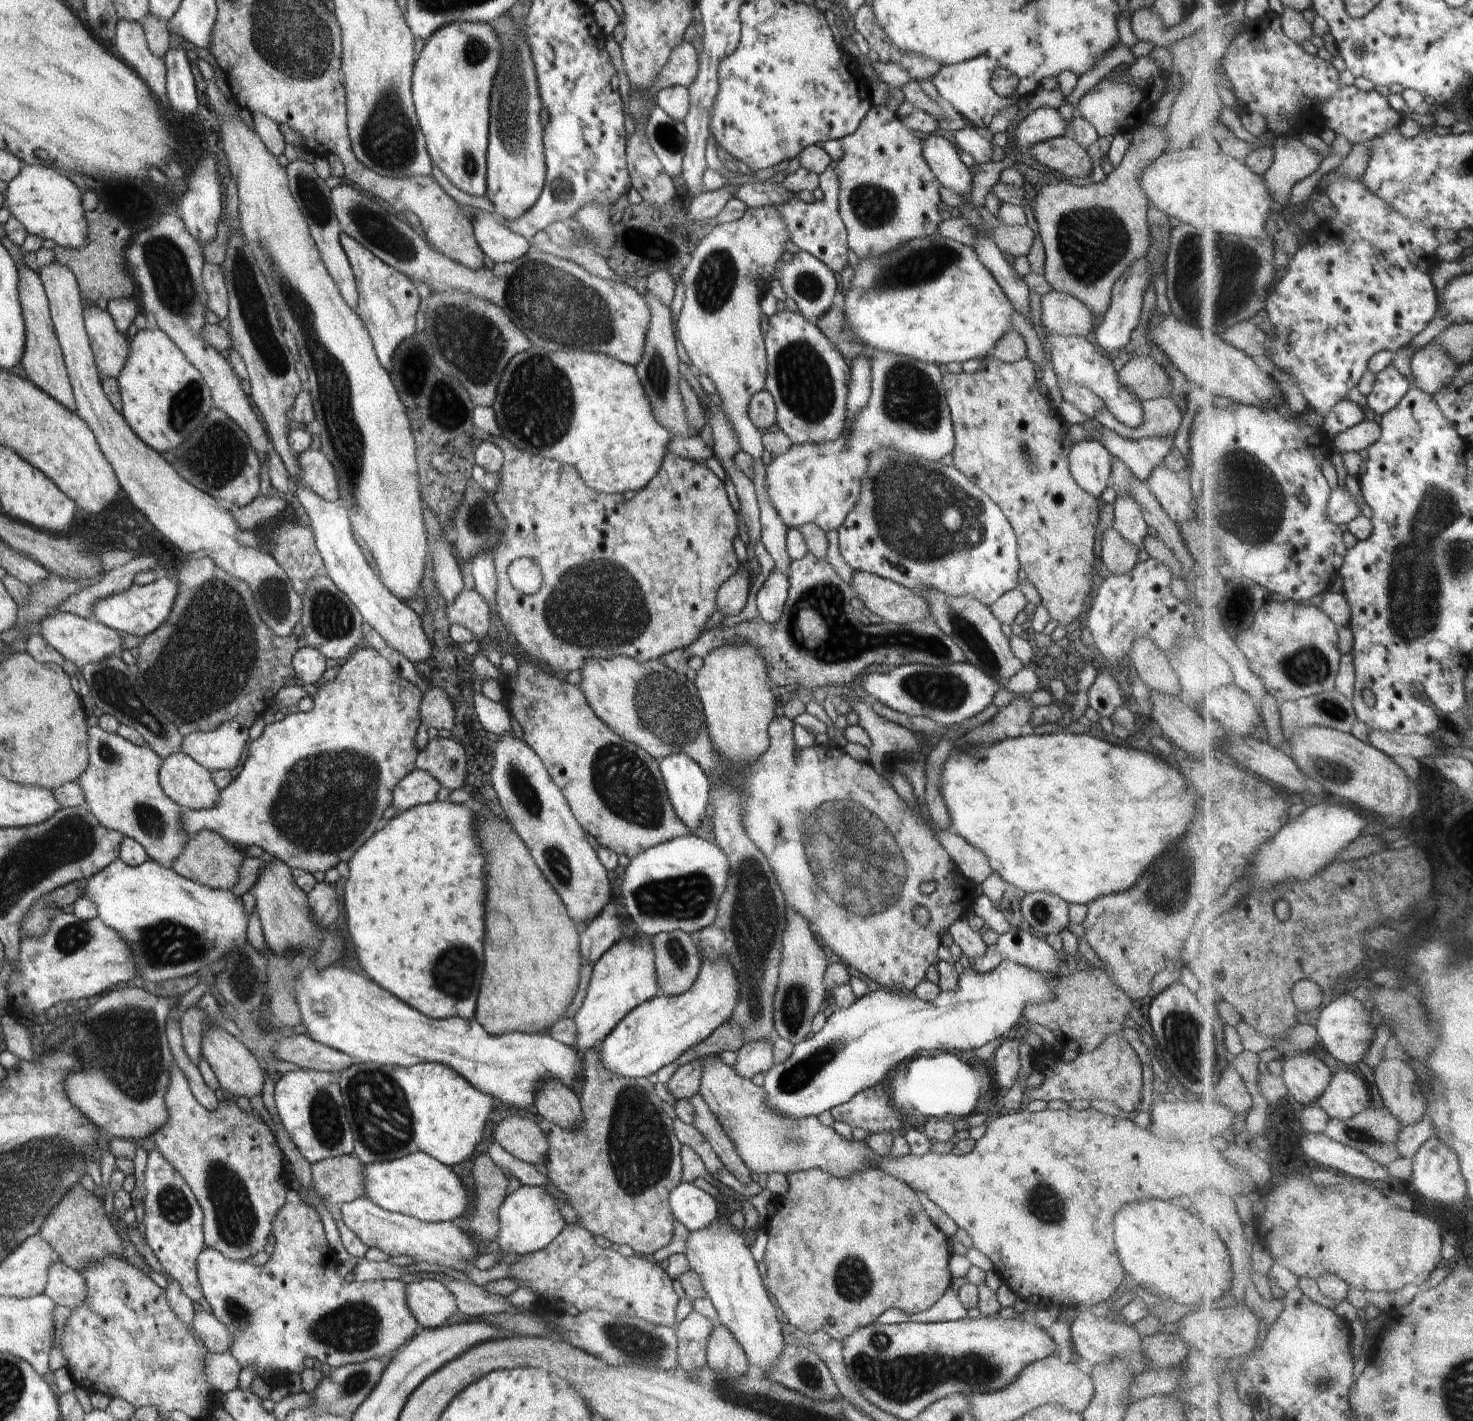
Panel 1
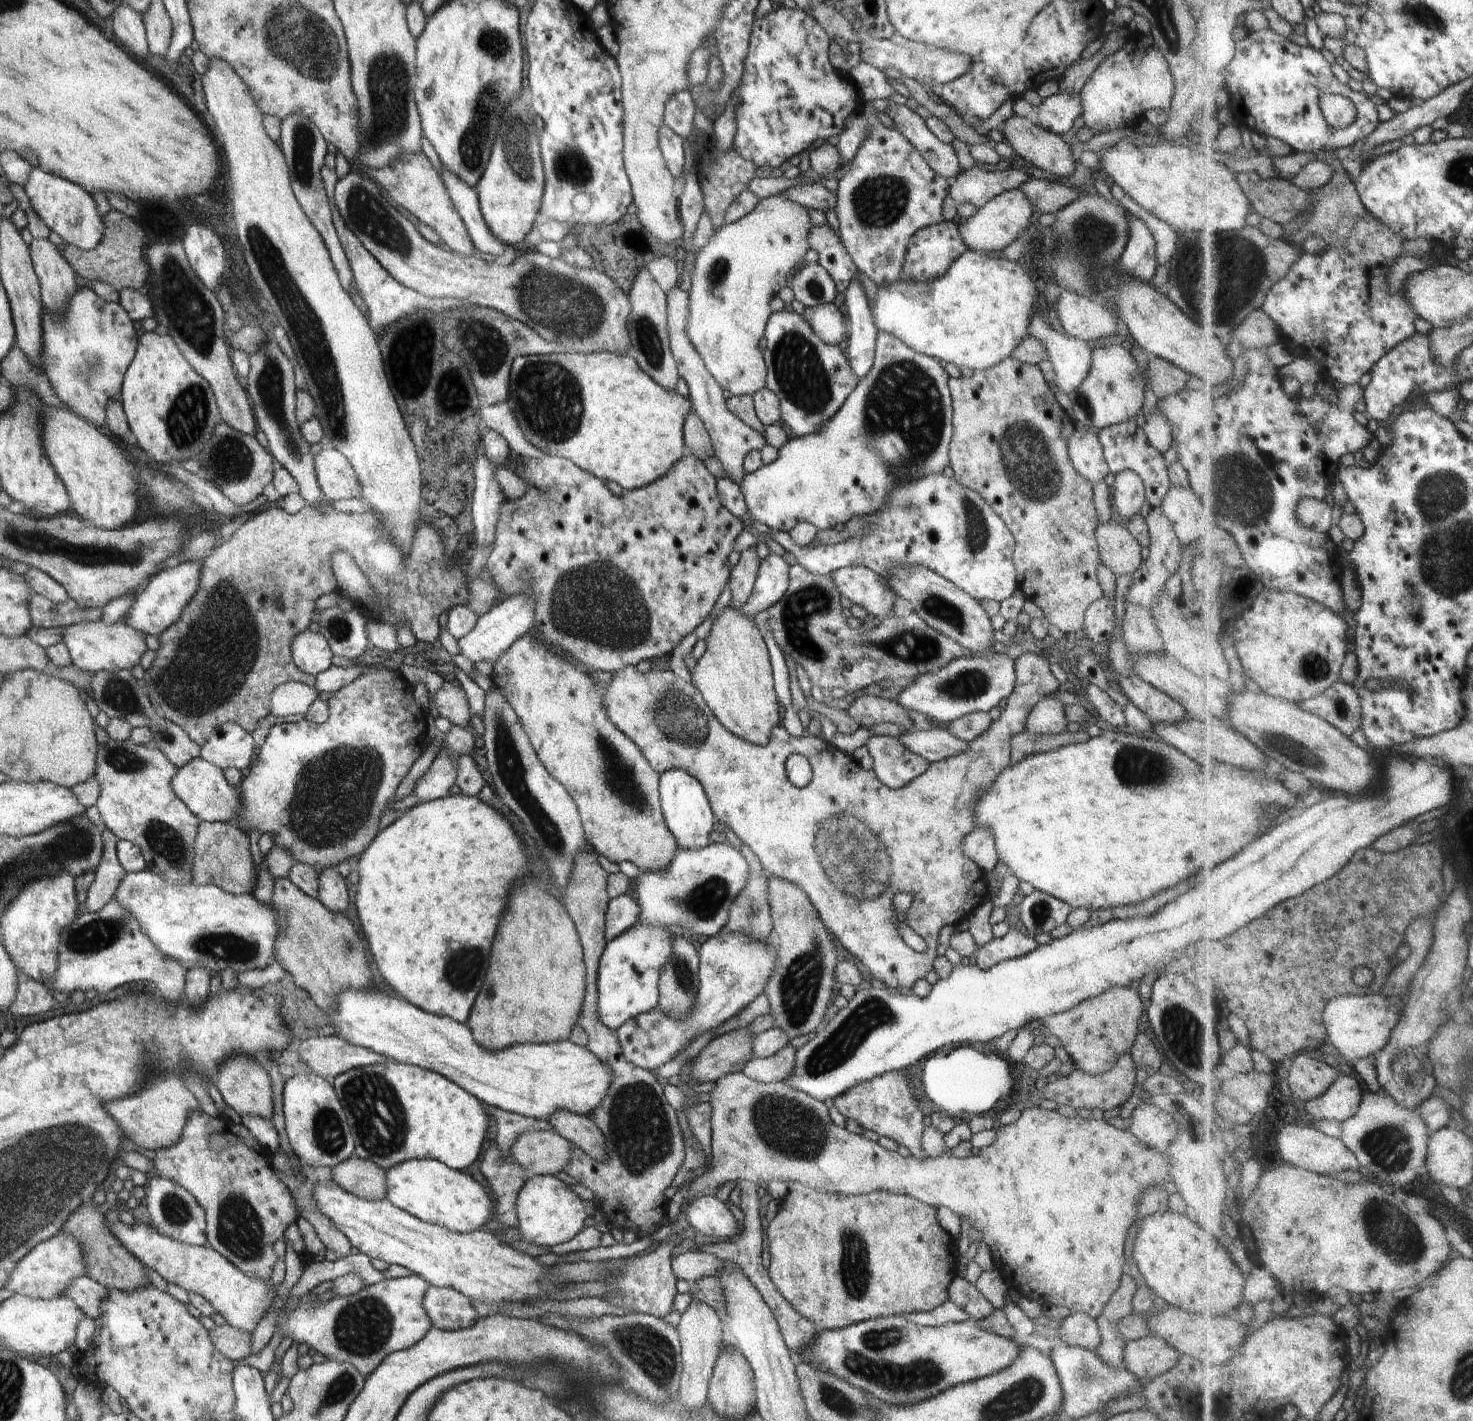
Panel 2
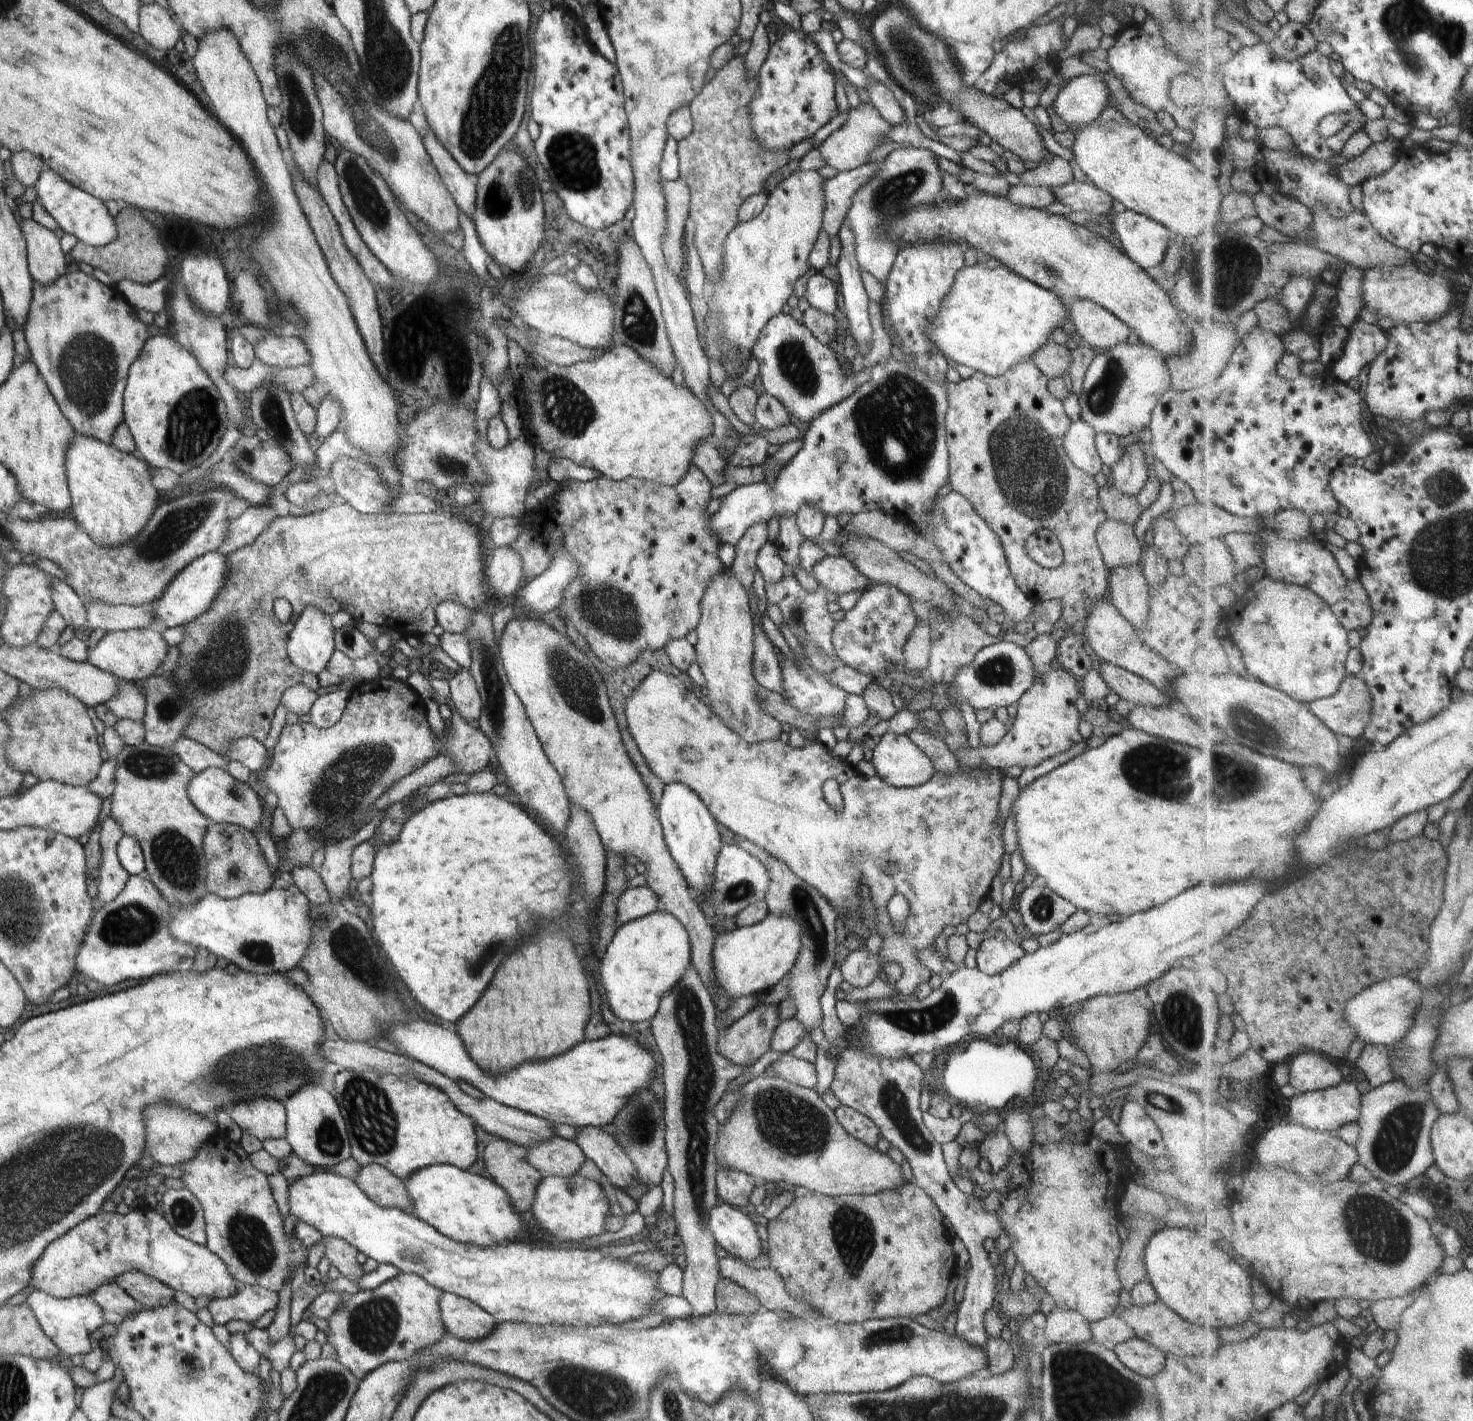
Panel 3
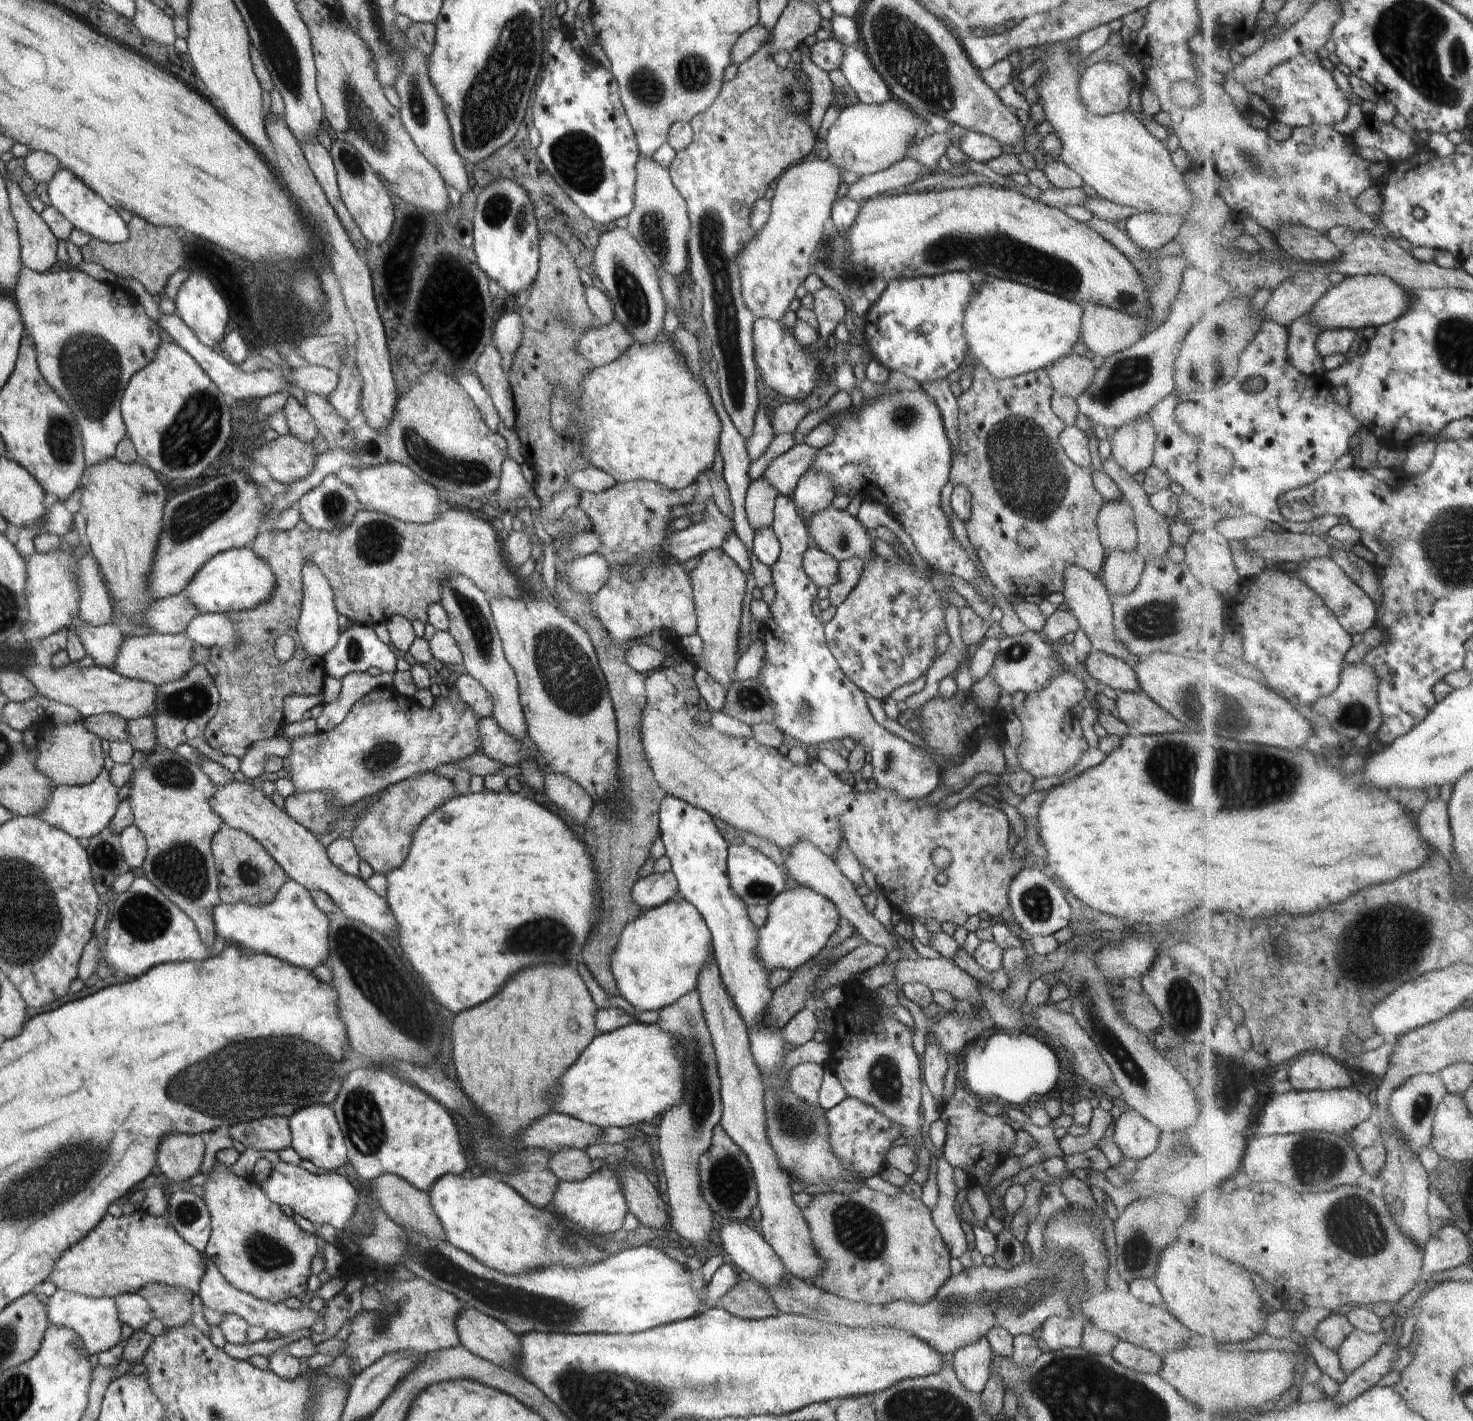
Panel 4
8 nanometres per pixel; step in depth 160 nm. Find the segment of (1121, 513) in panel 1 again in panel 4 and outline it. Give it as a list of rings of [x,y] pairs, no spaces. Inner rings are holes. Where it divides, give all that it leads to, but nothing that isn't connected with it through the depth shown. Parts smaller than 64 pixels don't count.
[[[1148,415],[1110,432],[1111,455],[1132,476],[1153,464],[1153,452],[1157,434]]]

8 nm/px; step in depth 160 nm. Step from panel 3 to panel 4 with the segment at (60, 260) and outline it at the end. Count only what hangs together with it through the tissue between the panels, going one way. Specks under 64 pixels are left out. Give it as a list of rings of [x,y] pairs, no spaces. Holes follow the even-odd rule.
[[[10,174],[6,175],[5,183],[11,213],[17,226],[21,261],[34,272],[46,272],[57,261],[57,238],[42,217],[30,206],[23,190],[20,190],[20,185]]]

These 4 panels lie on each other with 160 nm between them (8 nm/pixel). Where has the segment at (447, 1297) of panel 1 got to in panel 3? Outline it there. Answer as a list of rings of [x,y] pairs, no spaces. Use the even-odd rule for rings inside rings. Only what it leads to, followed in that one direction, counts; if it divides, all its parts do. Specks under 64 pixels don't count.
[[[443,1292],[439,1305],[445,1329],[458,1340],[482,1340],[498,1324],[489,1312],[482,1310],[475,1302],[452,1293]]]

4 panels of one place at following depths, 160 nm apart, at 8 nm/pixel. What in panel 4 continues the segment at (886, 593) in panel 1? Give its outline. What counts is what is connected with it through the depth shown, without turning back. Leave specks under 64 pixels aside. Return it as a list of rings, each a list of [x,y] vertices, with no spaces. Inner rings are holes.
[[[810,546],[804,553],[802,562],[804,572],[817,587],[826,586],[828,588],[836,582],[839,562],[824,551]]]

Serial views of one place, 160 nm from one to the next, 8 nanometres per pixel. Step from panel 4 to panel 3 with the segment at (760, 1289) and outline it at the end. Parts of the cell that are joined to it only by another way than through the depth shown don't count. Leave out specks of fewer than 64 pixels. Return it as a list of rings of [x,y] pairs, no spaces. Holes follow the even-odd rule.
[[[724,1277],[716,1283],[715,1303],[718,1311],[731,1315],[751,1315],[762,1310],[756,1296]]]

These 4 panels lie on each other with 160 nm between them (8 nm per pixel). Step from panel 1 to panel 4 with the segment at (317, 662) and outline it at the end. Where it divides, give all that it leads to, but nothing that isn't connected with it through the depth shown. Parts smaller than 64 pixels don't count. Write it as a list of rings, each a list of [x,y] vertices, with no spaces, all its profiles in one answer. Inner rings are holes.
[[[304,561],[301,568],[303,580],[303,601],[301,604],[301,615],[297,624],[297,631],[301,643],[307,653],[320,657],[330,652],[338,642],[341,634],[338,626],[339,612],[335,607],[334,593],[325,574],[312,561]]]

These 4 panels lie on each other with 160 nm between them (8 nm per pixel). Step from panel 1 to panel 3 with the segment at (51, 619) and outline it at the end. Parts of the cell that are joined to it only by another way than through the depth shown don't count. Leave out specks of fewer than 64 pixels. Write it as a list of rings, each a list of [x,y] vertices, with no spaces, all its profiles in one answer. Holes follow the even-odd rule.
[[[130,629],[127,631],[112,631],[105,634],[93,650],[87,647],[87,662],[104,672],[115,674],[124,681],[145,681],[154,675],[160,664],[166,660],[169,644],[160,634],[159,629]]]

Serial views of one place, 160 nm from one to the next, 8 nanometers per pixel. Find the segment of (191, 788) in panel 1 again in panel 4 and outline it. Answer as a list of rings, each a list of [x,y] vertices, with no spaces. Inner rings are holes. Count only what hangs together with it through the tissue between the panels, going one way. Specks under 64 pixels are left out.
[[[232,782],[223,787],[216,787],[211,807],[228,826],[255,838],[290,879],[309,891],[321,890],[328,894],[346,918],[361,922],[386,938],[397,936],[399,926],[385,899],[370,889],[366,881],[359,876],[349,875],[334,866],[318,836],[288,816],[284,809],[276,806],[276,803],[255,788],[251,782]]]

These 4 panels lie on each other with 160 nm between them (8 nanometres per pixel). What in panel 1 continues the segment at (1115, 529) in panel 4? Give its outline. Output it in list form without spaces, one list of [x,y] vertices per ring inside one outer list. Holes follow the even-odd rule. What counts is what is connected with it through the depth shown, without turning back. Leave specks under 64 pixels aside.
[[[1106,528],[1101,541],[1102,548],[1098,553],[1098,558],[1110,572],[1110,575],[1127,574],[1138,564],[1138,553],[1130,542],[1126,542],[1114,528]]]

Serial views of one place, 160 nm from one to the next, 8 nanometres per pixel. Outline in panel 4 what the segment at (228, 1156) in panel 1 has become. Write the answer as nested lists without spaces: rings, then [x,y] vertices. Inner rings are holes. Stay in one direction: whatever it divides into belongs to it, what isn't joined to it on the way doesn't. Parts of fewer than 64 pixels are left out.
[[[220,1163],[212,1170],[210,1179],[203,1185],[205,1194],[202,1198],[211,1220],[211,1235],[203,1252],[236,1290],[269,1303],[282,1303],[290,1297],[300,1299],[307,1290],[310,1263],[317,1253],[315,1235],[302,1230],[293,1217],[282,1213],[280,1205],[268,1200],[252,1177],[234,1176],[231,1167]]]

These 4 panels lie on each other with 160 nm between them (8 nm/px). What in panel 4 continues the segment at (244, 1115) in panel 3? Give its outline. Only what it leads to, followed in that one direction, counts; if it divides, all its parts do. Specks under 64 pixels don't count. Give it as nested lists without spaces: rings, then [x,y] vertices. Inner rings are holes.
[[[264,1117],[260,1120],[240,1123],[224,1133],[245,1148],[254,1150],[284,1150],[292,1146],[289,1120],[286,1117]]]

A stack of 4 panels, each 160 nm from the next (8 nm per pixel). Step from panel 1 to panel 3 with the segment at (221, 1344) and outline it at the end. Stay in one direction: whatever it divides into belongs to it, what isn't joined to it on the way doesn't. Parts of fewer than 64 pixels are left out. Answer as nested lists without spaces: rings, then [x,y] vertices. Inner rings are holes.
[[[254,1326],[251,1332],[245,1334],[246,1340],[259,1352],[260,1356],[270,1360],[273,1369],[280,1372],[289,1367],[290,1358],[297,1351],[294,1338],[285,1335],[282,1340],[273,1341],[266,1329]]]

